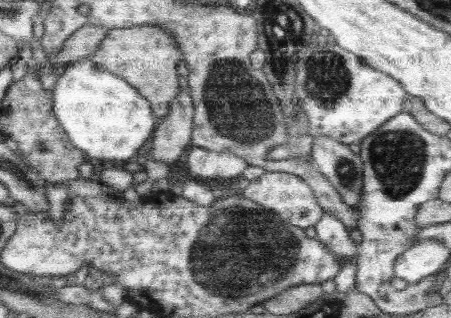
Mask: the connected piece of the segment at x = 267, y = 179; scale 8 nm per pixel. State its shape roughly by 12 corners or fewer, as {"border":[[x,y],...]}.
{"border":[[265,172],[243,197],[303,230],[324,213],[299,176]]}

